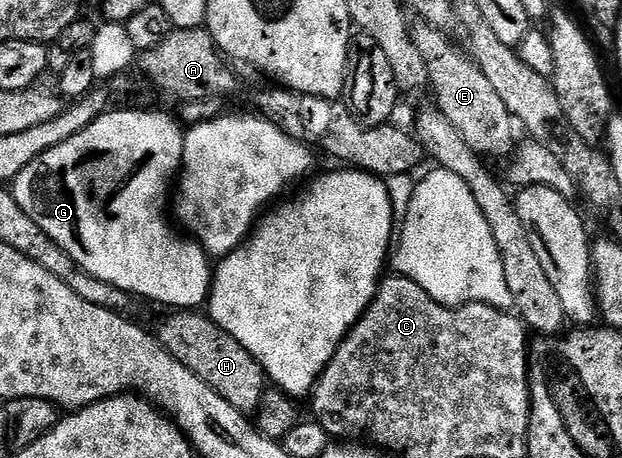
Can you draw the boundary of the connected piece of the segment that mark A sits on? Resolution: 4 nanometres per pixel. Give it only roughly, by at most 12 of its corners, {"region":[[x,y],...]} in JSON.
{"region":[[173,29],[138,67],[181,103],[224,100],[236,74],[207,29]]}

